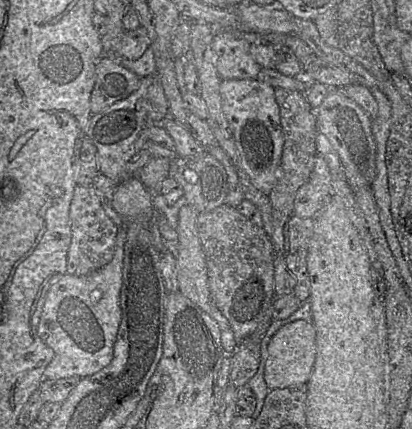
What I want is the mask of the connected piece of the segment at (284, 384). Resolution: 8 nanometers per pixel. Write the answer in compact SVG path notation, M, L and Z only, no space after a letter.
M298 320L282 326L269 342L268 354L264 380L270 390L306 386L311 376L316 356L316 333L313 323Z

